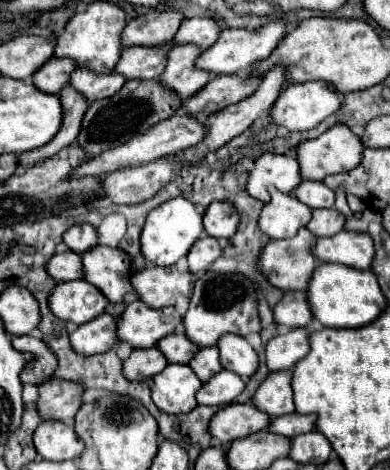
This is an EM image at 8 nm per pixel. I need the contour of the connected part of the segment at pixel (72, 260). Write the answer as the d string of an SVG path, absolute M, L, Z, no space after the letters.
M71 250L53 254L53 258L47 262L47 272L55 282L77 280L81 278L81 256Z

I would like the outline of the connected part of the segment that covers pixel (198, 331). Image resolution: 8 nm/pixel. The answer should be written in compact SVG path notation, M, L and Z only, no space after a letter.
M205 272L195 282L189 310L183 316L183 326L185 326L187 338L193 344L197 344L199 348L215 346L219 336L227 334L227 332L239 334L239 336L259 332L261 322L257 316L257 290L253 288L253 282L239 274Z

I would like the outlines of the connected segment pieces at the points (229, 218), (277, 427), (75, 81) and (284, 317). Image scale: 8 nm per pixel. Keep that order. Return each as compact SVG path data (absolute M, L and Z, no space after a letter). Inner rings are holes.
M211 202L203 214L203 228L213 238L231 238L237 230L237 212L227 202Z
M293 412L293 414L287 414L287 416L273 418L271 424L269 424L269 432L279 434L279 436L285 436L285 438L293 438L297 434L303 434L303 432L313 430L313 424L315 424L315 416L313 414L303 416L303 414ZM283 432L291 432L291 436L287 436Z
M77 68L71 74L71 86L75 90L79 90L81 94L87 96L89 102L93 100L101 100L101 98L109 98L113 96L117 90L121 90L121 86L127 82L127 78L123 74L117 72L107 72L107 74L95 74L87 68Z
M285 292L285 296L273 306L275 324L287 328L305 328L311 322L311 310L307 306L305 292Z

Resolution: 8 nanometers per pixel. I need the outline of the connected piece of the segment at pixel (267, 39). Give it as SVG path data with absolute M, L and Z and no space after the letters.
M273 20L257 30L245 30L245 28L225 28L221 32L221 38L209 48L205 50L199 60L197 60L197 68L203 68L203 70L209 70L217 76L221 74L247 74L251 72L253 68L257 68L265 58L271 56L271 52L279 46L279 42L285 38L285 34L289 32L287 28L287 22L285 20Z

